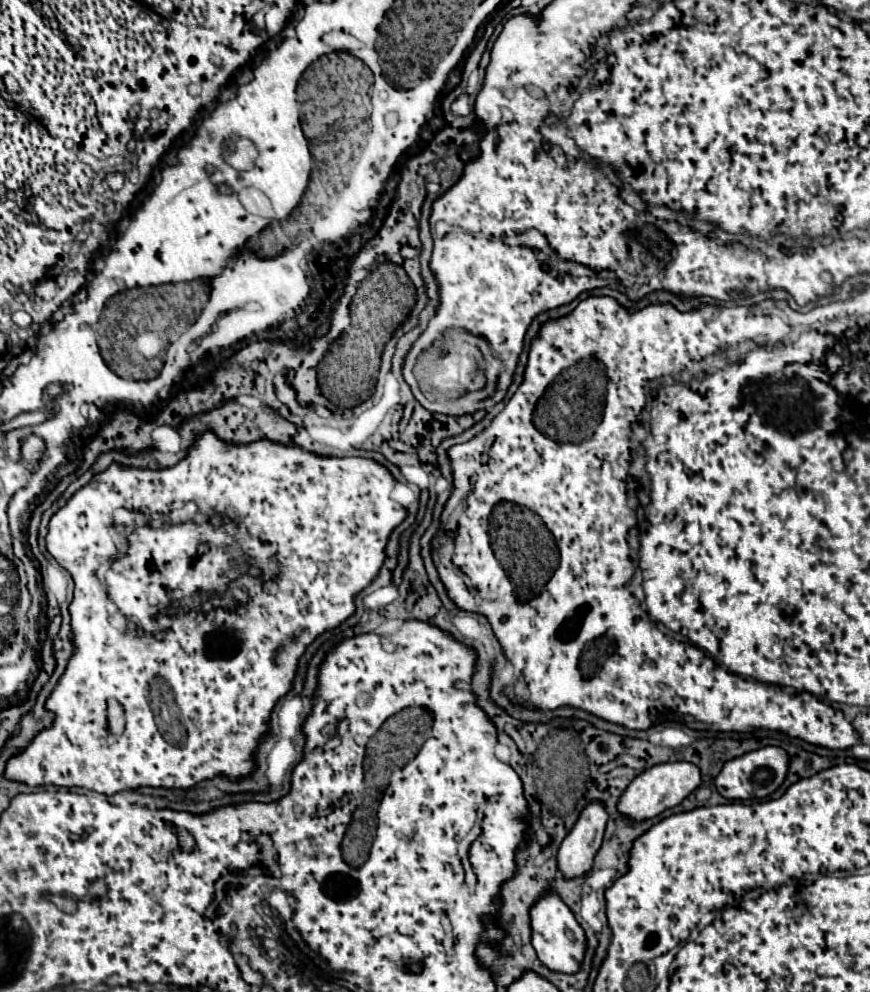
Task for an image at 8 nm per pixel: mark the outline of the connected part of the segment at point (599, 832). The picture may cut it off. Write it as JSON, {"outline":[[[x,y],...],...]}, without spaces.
{"outline":[[[586,804],[574,828],[564,838],[558,850],[558,868],[566,878],[576,878],[592,868],[592,858],[598,852],[608,822],[608,812],[602,804]]]}

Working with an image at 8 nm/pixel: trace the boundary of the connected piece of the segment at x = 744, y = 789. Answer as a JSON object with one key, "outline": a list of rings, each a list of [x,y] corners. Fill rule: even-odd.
{"outline":[[[764,746],[752,752],[746,752],[744,756],[732,758],[724,764],[720,774],[716,776],[716,788],[718,792],[728,800],[748,800],[748,798],[766,798],[772,792],[778,790],[778,786],[784,782],[790,766],[790,756],[786,750],[778,746]]]}

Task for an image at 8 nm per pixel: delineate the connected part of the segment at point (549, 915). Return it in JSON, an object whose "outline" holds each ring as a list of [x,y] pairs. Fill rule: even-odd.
{"outline":[[[554,890],[542,894],[530,906],[530,932],[532,932],[532,946],[538,958],[542,960],[542,964],[546,964],[550,970],[566,972],[566,974],[572,974],[578,970],[578,964],[582,962],[582,956],[584,956],[584,946],[586,946],[584,930],[580,928],[570,908],[562,902],[562,898]]]}

